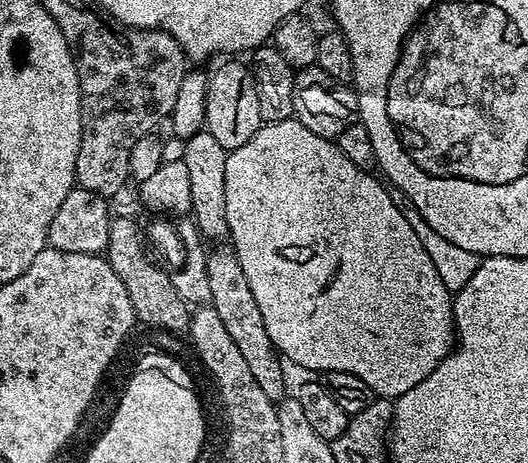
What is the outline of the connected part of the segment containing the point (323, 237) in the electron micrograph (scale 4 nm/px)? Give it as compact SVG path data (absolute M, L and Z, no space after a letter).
M296 119L263 124L256 135L252 135L252 139L244 143L244 147L231 149L226 155L224 183L226 218L230 228L228 241L234 254L240 259L240 267L248 278L248 287L252 287L252 296L256 298L256 307L260 307L260 316L264 318L268 339L272 339L279 354L289 364L291 361L302 369L311 369L314 372L311 374L314 375L328 371L348 371L364 379L364 383L372 387L375 398L396 399L404 395L404 391L412 391L416 383L428 379L428 375L432 375L432 371L436 371L438 364L455 348L454 303L452 293L446 289L437 274L436 266L428 257L424 244L420 243L407 219L397 209L397 200L390 198L391 190L377 176L374 178L374 175L350 162L331 138L316 135L316 131L308 131L308 127L304 127Z

